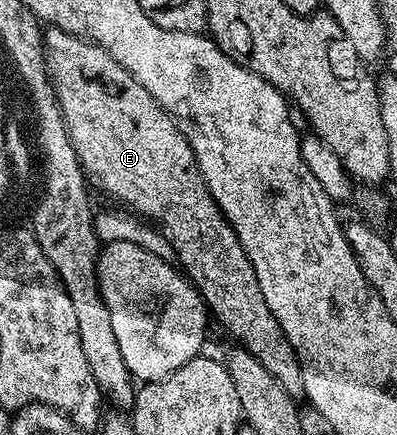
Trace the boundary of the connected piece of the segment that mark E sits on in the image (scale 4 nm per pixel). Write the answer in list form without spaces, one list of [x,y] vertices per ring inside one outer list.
[[[51,28],[44,33],[43,45],[46,47],[47,77],[50,78],[51,85],[55,88],[55,98],[59,102],[59,110],[63,113],[63,123],[67,125],[67,136],[71,141],[71,147],[75,149],[75,155],[79,158],[79,163],[86,177],[92,183],[95,181],[109,197],[116,198],[119,202],[124,202],[128,206],[128,208],[126,207],[128,211],[150,220],[163,232],[165,237],[168,238],[169,243],[173,244],[178,258],[178,265],[186,274],[191,285],[198,290],[199,297],[202,298],[203,305],[207,307],[210,317],[214,321],[216,318],[236,338],[235,342],[240,347],[243,347],[255,356],[265,366],[266,371],[280,381],[281,387],[285,388],[285,392],[291,398],[296,400],[302,399],[304,397],[303,381],[301,380],[301,368],[299,367],[297,356],[293,352],[293,348],[289,344],[289,340],[285,336],[281,324],[277,324],[277,316],[273,316],[273,312],[269,312],[269,304],[265,304],[265,296],[261,292],[261,284],[257,284],[257,272],[253,268],[253,264],[249,260],[245,248],[241,248],[238,236],[233,232],[230,224],[227,223],[226,216],[219,211],[219,206],[213,200],[213,196],[201,176],[197,160],[191,151],[191,145],[185,140],[185,136],[179,130],[179,126],[174,118],[165,112],[165,108],[161,108],[161,104],[157,104],[157,100],[153,100],[153,96],[149,96],[149,92],[145,92],[145,88],[141,88],[141,84],[137,84],[137,80],[133,80],[133,76],[129,76],[129,72],[125,72],[125,68],[121,68],[121,64],[117,64],[117,60],[113,60],[113,56],[109,56],[107,50],[102,50],[94,42],[86,38],[79,38],[76,34],[70,34],[64,30]]]

